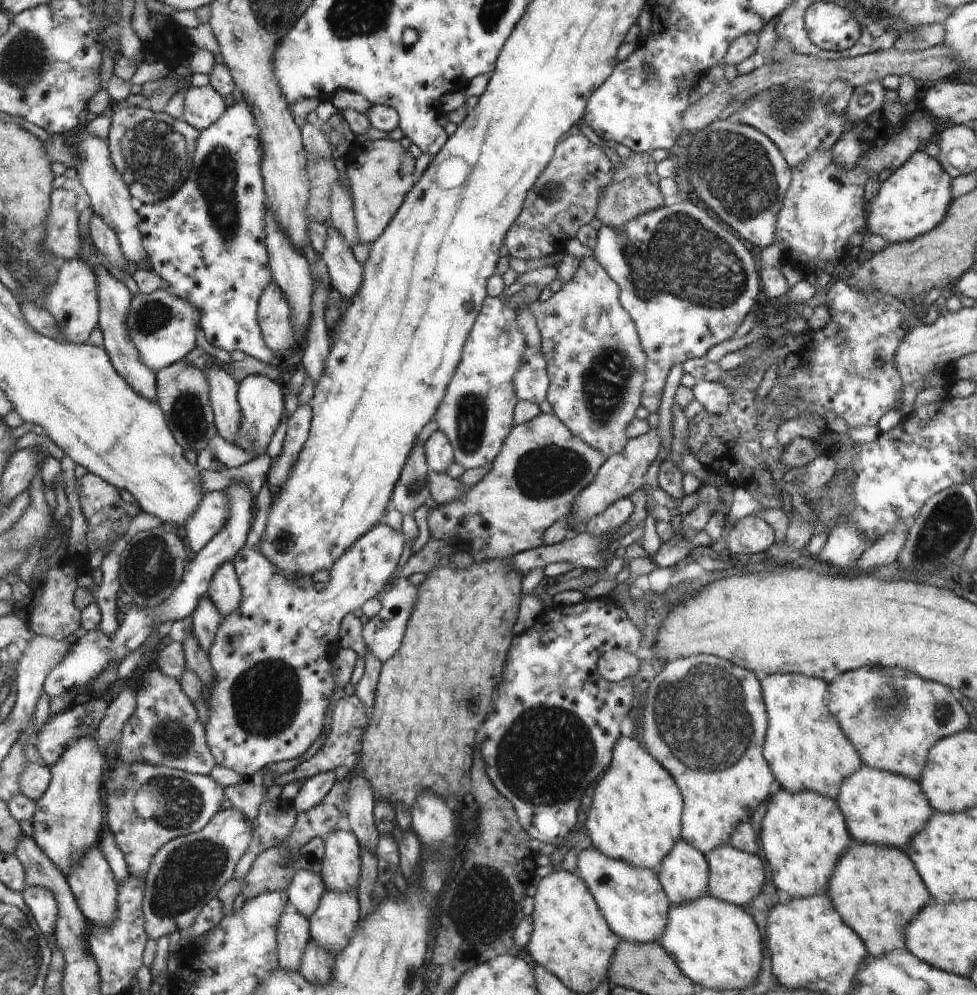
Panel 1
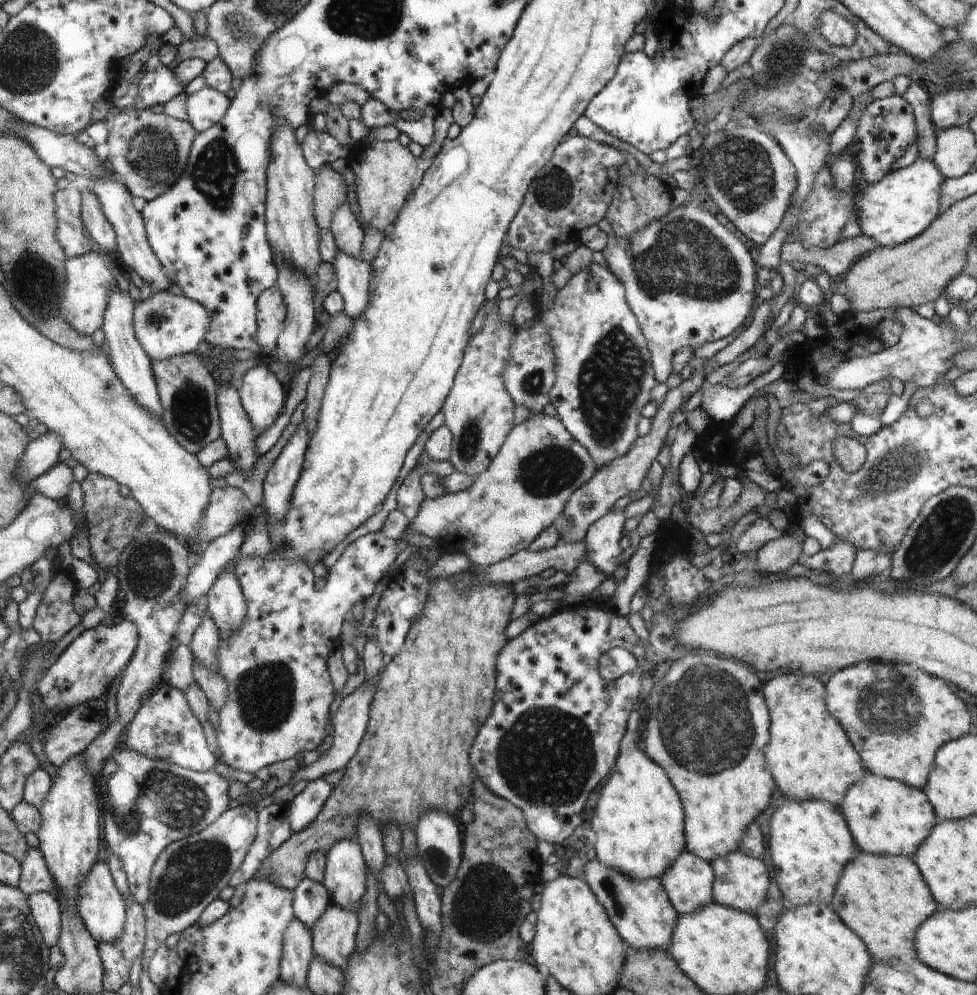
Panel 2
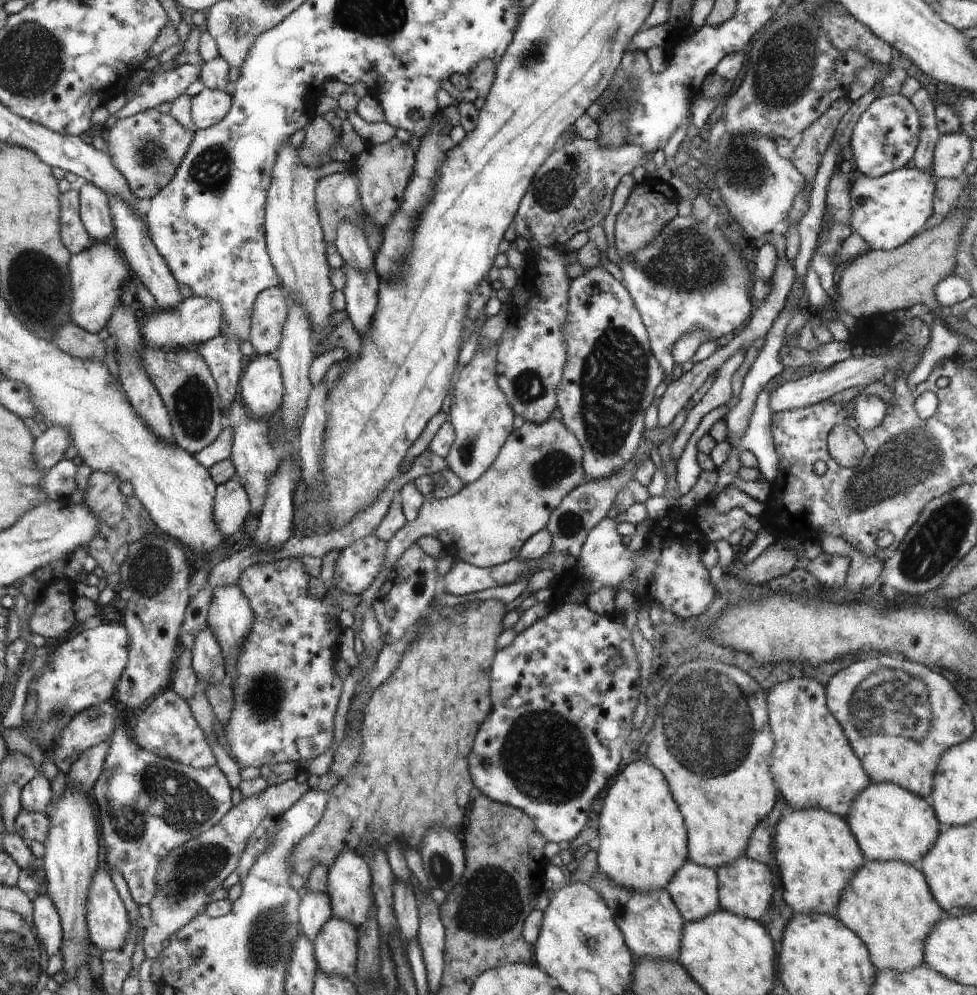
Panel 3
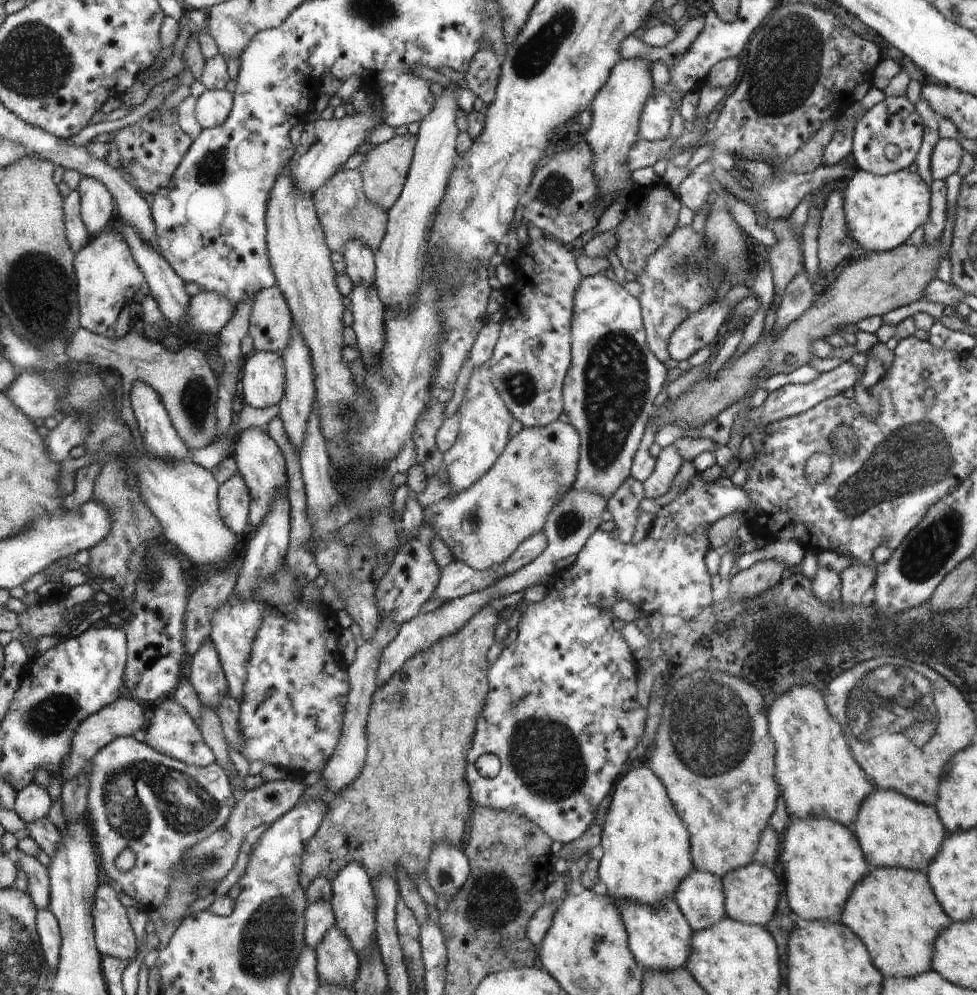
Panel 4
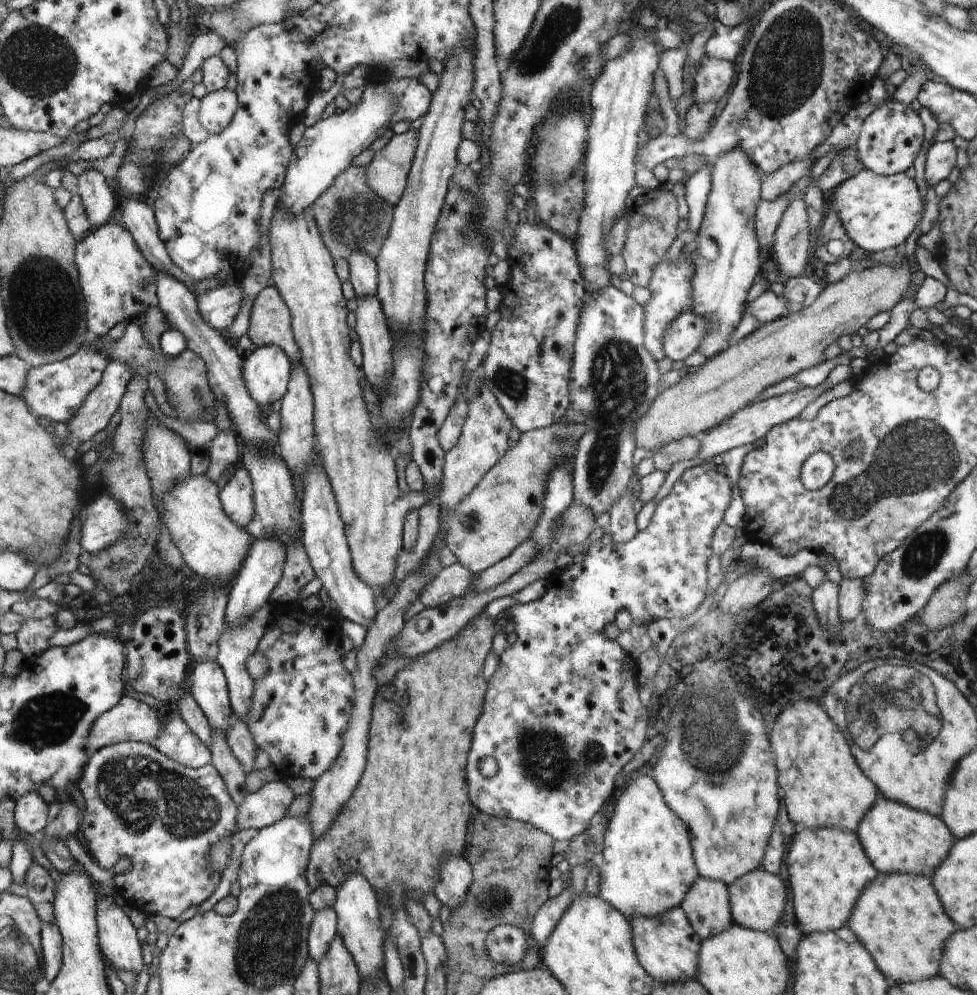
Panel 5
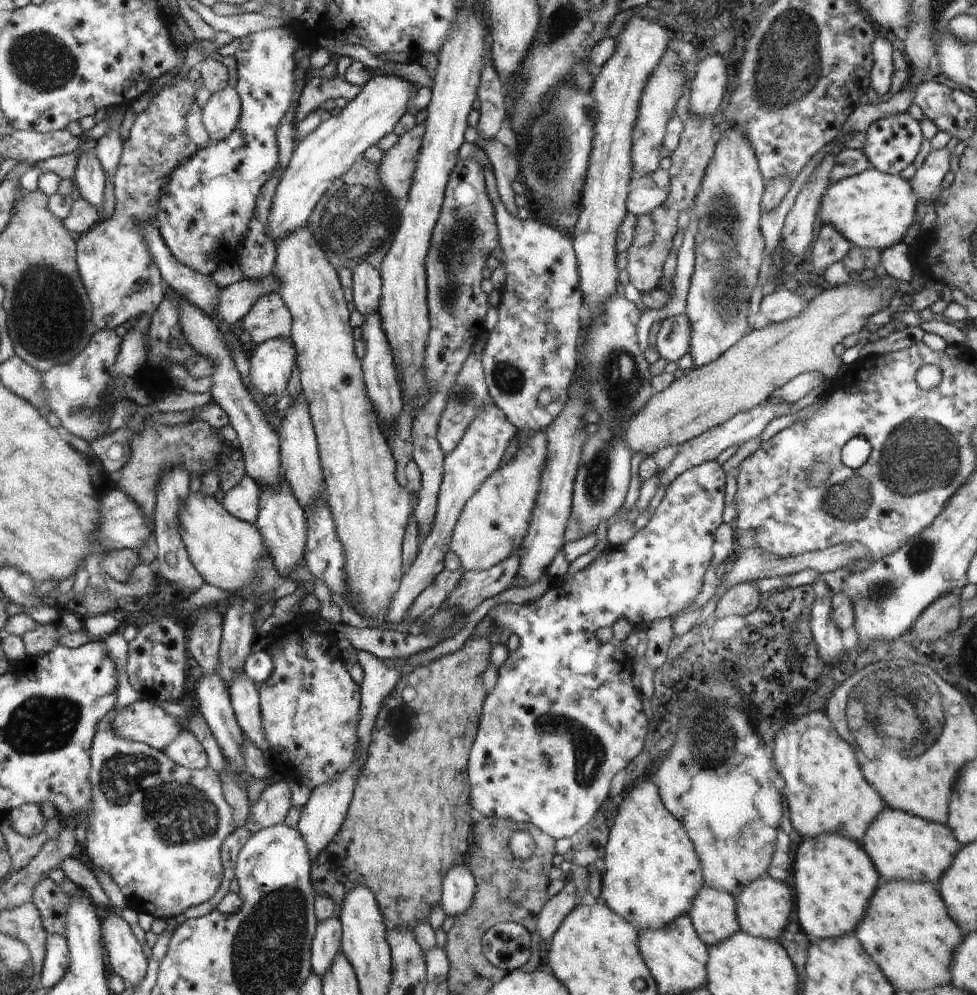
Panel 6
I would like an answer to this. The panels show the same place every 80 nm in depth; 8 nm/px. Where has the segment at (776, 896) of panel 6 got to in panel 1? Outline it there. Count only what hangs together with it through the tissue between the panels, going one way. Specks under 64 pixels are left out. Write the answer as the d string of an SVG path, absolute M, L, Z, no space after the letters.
M732 845L718 847L704 856L709 864L709 896L747 909L749 904L760 894L766 880L760 857L745 853Z

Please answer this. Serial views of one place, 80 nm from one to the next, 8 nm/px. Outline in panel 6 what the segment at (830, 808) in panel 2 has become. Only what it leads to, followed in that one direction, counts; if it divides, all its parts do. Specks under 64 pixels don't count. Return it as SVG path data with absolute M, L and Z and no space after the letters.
M836 833L803 840L792 873L797 892L797 919L813 940L854 933L881 881L867 852L857 842Z

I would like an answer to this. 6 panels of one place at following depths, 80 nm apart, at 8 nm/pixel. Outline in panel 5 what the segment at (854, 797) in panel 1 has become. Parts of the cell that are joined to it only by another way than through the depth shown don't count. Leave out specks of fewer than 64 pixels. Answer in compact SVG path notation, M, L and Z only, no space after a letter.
M877 791L876 802L856 830L860 844L879 873L908 873L932 878L956 838L941 817L911 809Z

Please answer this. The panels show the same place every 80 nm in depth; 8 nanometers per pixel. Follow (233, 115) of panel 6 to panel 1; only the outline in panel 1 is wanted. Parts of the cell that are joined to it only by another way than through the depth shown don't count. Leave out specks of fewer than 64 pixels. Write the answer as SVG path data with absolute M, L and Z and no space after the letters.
M211 86L190 87L185 91L183 120L201 132L214 124L227 109L223 96Z

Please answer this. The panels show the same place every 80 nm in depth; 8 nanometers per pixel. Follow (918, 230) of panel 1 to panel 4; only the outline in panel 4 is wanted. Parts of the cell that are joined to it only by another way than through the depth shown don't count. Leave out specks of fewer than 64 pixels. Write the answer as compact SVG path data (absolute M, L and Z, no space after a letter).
M858 169L850 180L843 183L843 186L844 216L850 234L861 246L861 253L881 253L899 247L929 217L931 192L917 172L910 173L908 170L903 170L884 176Z

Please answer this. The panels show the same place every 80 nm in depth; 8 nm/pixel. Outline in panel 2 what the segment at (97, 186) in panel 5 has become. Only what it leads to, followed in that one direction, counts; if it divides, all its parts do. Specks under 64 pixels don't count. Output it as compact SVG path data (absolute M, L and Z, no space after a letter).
M87 187L82 192L82 201L83 226L87 227L91 238L98 244L101 252L111 254L117 245L115 230L104 214L99 196Z

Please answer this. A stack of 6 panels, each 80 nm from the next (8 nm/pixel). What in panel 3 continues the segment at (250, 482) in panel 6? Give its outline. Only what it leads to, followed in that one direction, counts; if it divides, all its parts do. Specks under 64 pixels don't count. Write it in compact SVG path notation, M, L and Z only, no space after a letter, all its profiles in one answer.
M236 478L219 484L216 494L214 504L216 524L228 538L243 529L246 516L252 512L250 494Z

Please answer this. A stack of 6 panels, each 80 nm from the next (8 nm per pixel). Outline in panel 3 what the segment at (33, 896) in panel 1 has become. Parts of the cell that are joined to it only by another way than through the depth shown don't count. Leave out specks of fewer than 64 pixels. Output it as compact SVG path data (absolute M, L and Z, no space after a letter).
M38 894L32 899L34 908L33 923L39 932L40 940L44 941L48 956L58 954L63 943L61 920L54 903L47 894Z

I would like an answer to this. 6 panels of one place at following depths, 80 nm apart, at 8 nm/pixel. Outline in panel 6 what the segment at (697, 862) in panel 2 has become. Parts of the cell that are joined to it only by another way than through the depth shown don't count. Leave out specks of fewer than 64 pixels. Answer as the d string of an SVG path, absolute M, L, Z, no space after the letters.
M704 885L693 900L688 916L700 940L710 948L740 931L736 913L734 896Z

